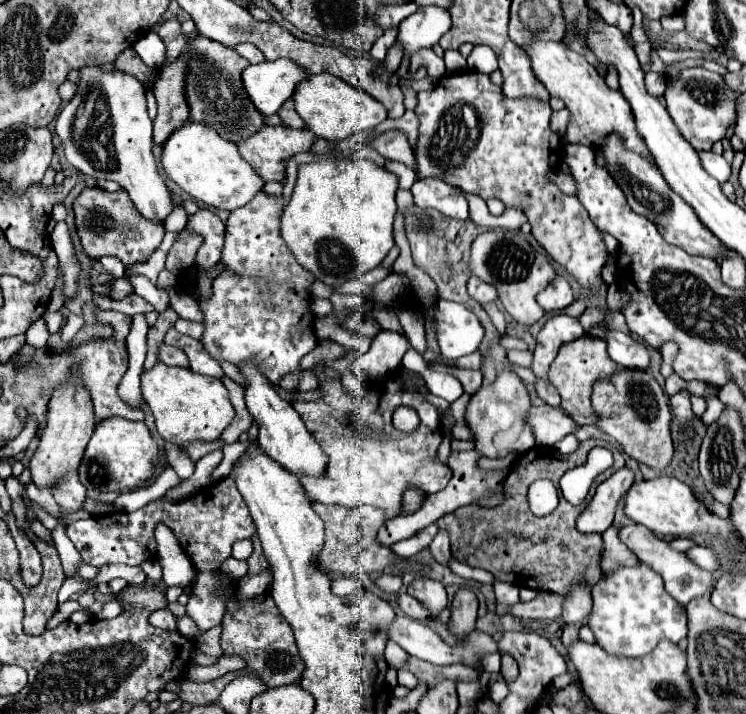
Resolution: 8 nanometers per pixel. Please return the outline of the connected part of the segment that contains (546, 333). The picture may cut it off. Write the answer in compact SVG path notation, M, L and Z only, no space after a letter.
M564 314L548 318L548 322L544 324L542 332L536 338L532 372L538 378L546 378L550 362L556 358L556 352L560 350L560 346L566 342L572 342L580 336L584 336L584 328L578 324L576 318L564 316Z

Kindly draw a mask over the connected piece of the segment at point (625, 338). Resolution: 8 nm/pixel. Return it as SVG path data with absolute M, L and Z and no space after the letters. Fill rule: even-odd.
M606 328L604 340L608 344L608 354L616 364L626 368L648 368L650 354L646 346L634 340L630 334L624 334L616 328Z

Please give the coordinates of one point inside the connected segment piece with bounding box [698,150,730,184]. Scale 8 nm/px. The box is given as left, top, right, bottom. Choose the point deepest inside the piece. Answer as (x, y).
(716, 165)

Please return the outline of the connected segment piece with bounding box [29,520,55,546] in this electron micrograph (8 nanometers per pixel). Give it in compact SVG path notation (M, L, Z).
M29 521L29 525L32 532L34 532L39 538L42 538L42 540L48 542L48 544L52 544L53 546L55 545L52 540L51 531L45 528L40 521Z

